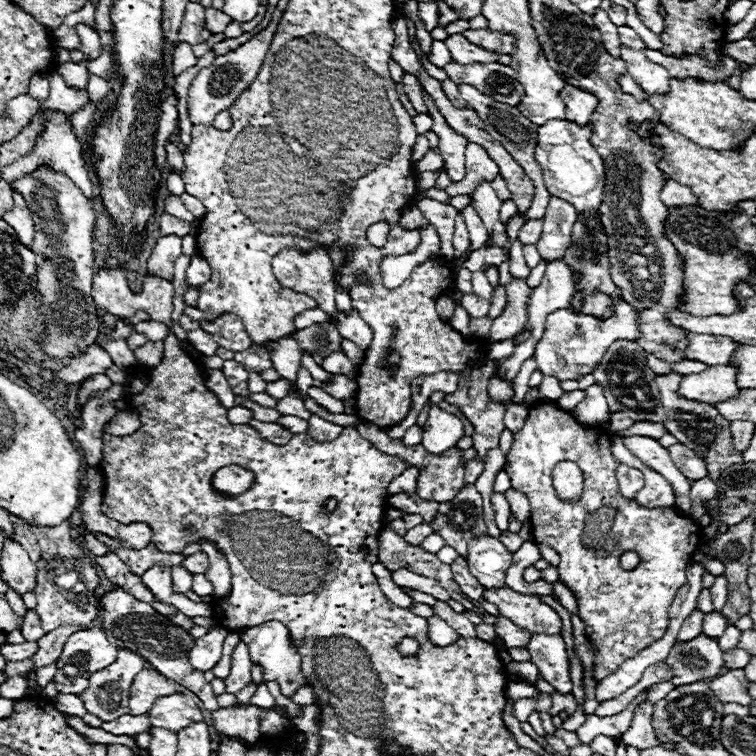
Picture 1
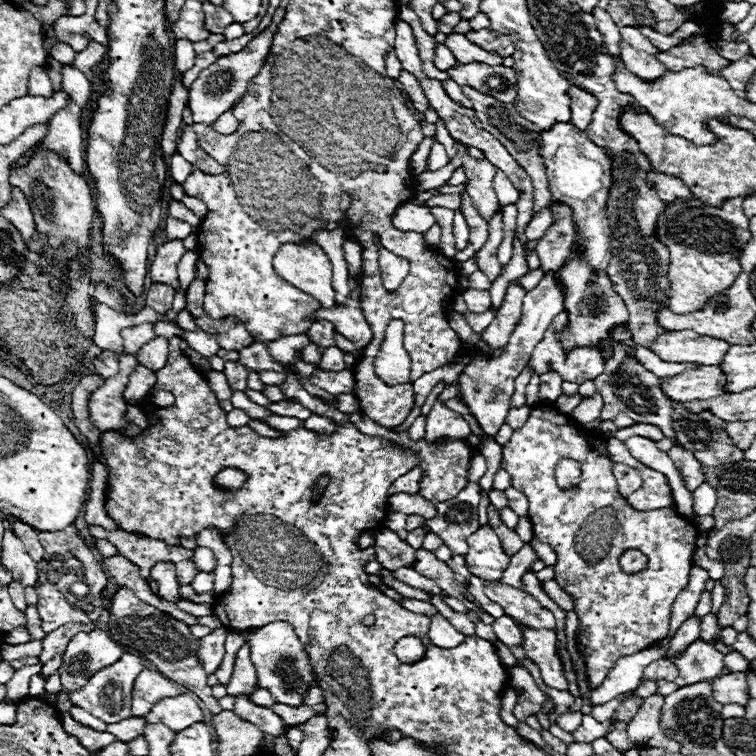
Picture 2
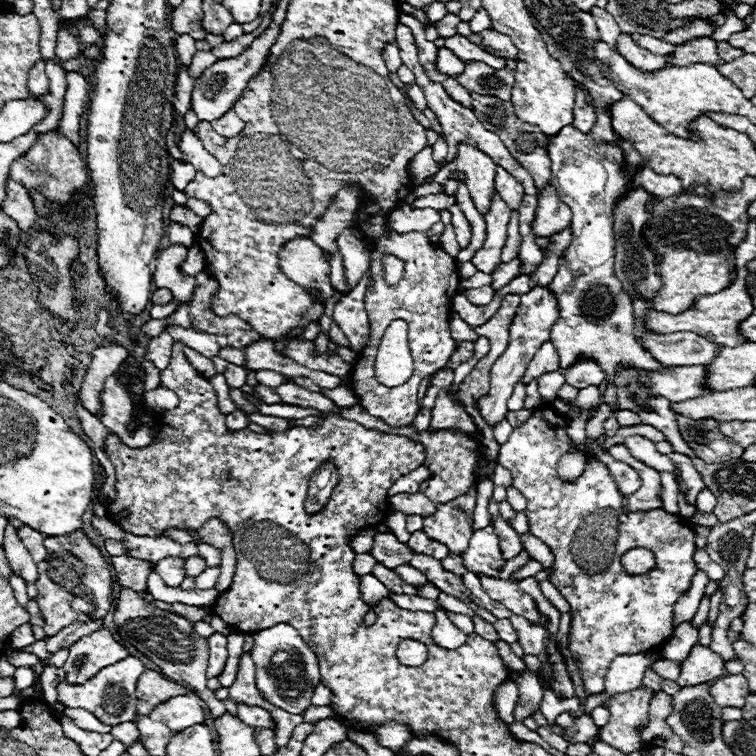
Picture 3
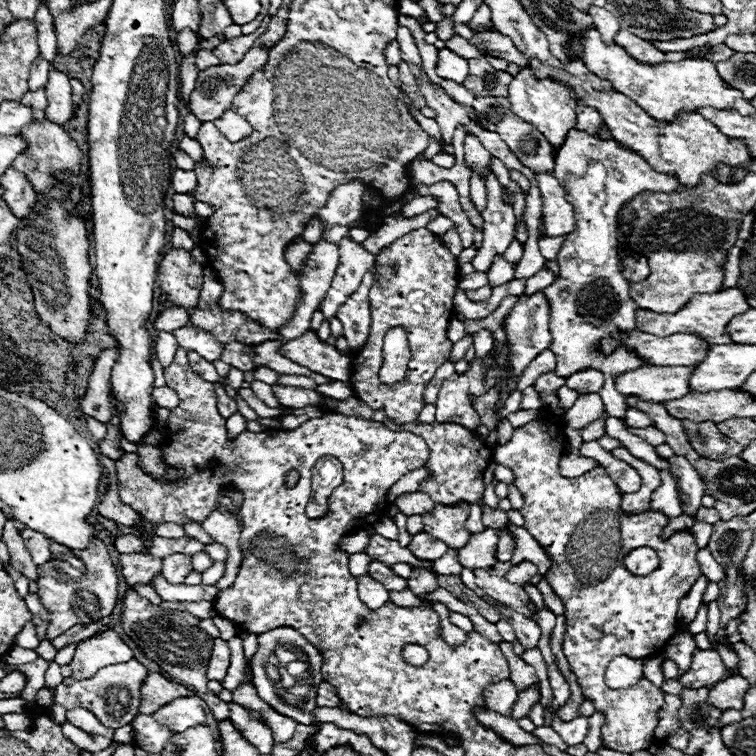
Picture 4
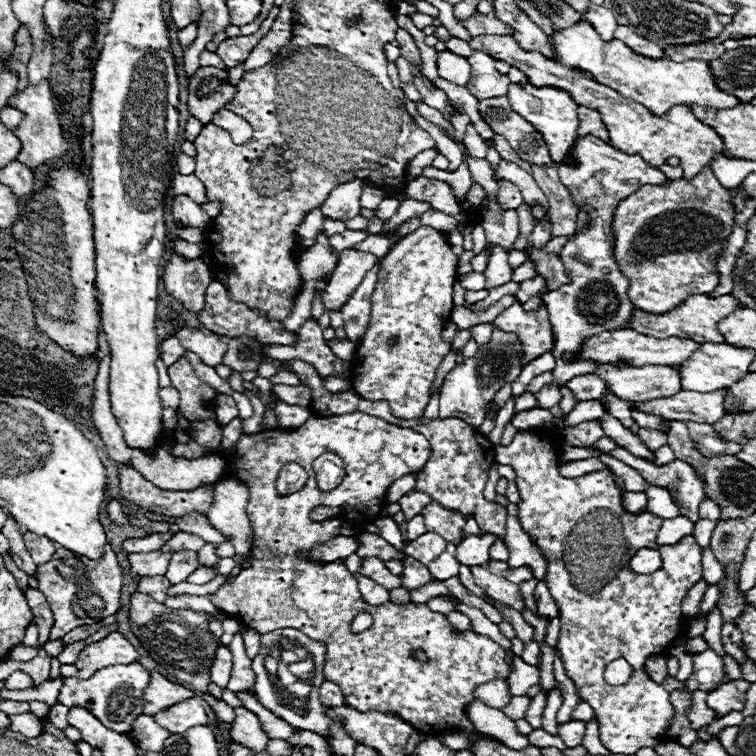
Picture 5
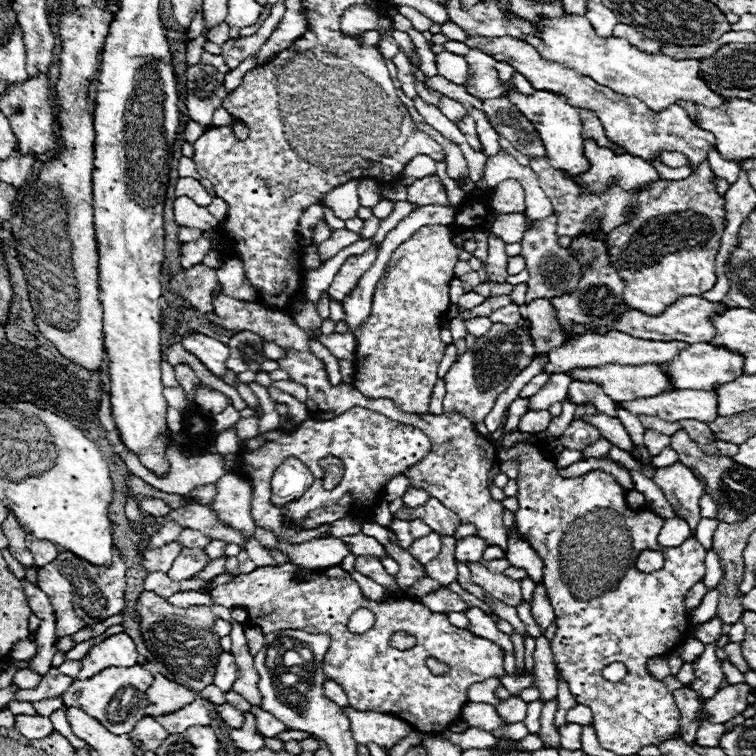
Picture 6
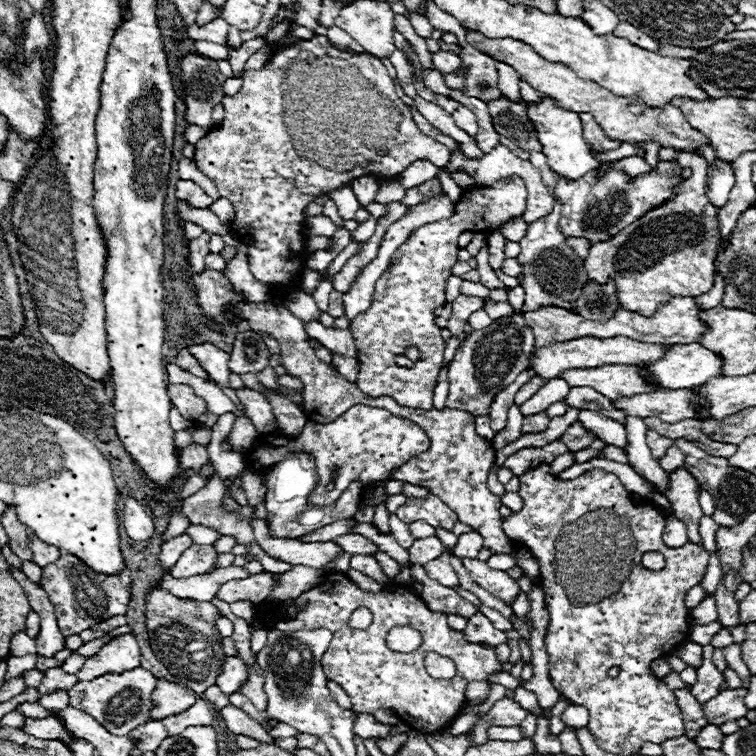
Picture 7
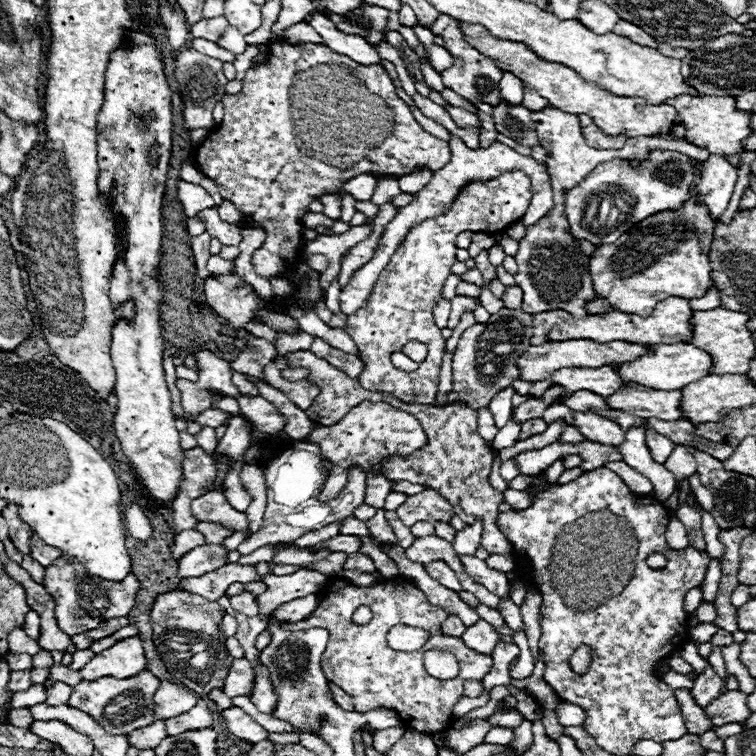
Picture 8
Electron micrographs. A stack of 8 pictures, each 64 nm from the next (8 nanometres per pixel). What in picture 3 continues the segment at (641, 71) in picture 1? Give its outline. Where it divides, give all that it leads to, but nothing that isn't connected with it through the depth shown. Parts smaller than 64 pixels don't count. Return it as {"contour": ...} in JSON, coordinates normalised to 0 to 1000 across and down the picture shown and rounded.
{"contour":[[[820,45],[817,50],[817,58],[815,58],[817,69],[844,93],[852,93],[852,95],[870,95],[881,87],[881,79],[878,74],[870,74],[870,71],[860,71],[857,66],[847,63],[839,58],[839,53],[831,48],[831,45]]]}

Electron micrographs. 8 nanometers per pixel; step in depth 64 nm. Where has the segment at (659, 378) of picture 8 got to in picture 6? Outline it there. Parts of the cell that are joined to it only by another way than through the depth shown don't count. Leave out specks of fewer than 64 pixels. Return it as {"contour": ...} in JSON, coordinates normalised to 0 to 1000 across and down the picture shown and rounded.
{"contour":[[[921,455],[921,458],[913,458],[905,468],[899,468],[899,474],[894,474],[894,479],[881,479],[876,487],[884,492],[884,497],[894,513],[939,519],[947,511],[952,511],[958,505],[968,505],[984,495],[984,471],[966,466],[960,460],[952,460],[952,458]]]}

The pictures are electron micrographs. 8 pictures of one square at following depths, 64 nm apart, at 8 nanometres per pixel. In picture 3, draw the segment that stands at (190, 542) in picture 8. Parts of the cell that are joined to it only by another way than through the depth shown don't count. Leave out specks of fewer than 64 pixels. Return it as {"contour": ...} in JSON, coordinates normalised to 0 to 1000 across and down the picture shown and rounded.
{"contour":[[[148,735],[146,746],[151,751],[151,759],[153,759],[159,775],[172,778],[172,780],[183,783],[185,788],[196,780],[193,762],[201,757],[201,749],[196,743],[185,743],[180,738],[169,738],[169,735]]]}

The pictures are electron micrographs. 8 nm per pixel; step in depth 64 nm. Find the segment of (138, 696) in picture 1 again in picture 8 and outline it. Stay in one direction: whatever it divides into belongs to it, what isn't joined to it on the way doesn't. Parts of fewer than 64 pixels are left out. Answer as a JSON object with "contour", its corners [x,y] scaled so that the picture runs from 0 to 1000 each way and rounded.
{"contour":[[[214,899],[206,918],[204,918],[204,950],[220,952],[238,947],[241,942],[259,934],[262,918],[257,913],[249,913],[238,905],[228,905],[222,899]]]}

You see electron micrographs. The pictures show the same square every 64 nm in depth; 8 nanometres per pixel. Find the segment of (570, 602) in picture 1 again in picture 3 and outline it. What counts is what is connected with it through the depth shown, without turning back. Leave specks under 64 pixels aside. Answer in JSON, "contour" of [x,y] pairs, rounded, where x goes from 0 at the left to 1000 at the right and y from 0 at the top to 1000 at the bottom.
{"contour":[[[728,767],[714,770],[714,780],[717,780],[717,786],[720,786],[741,810],[751,810],[751,807],[754,807],[754,799],[749,796],[749,791],[741,786],[741,780],[738,780]]]}

